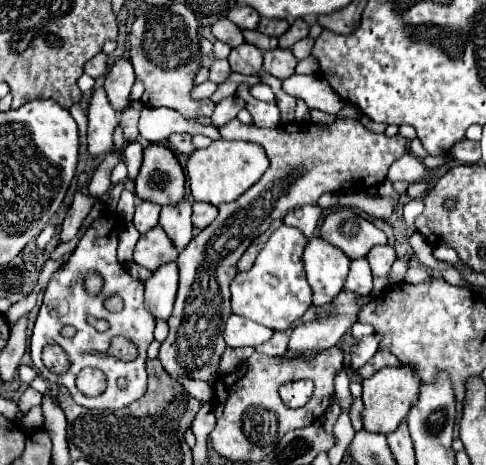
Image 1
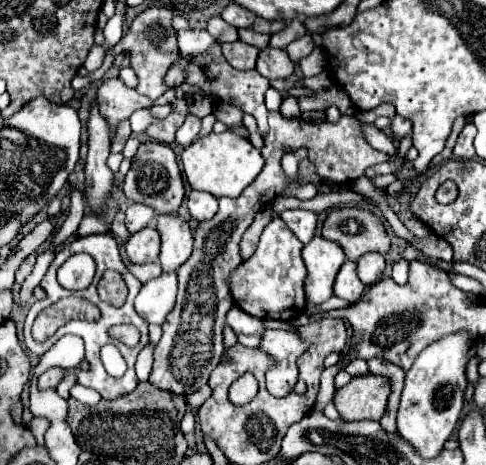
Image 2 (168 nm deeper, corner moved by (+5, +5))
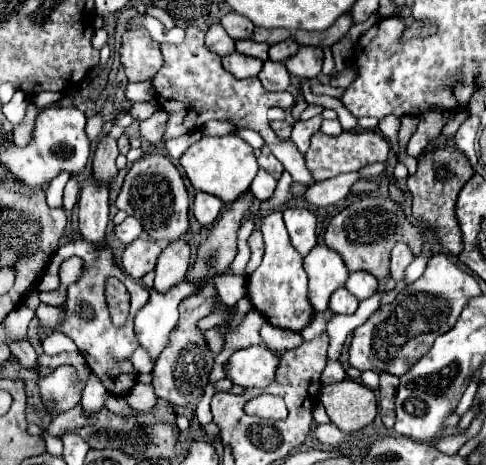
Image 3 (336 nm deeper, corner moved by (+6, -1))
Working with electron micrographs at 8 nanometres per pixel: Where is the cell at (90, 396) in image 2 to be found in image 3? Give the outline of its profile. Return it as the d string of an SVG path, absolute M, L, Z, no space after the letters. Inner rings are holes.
M109 396L109 398L105 398L107 402L105 402L105 408L107 410L111 410L111 412L117 412L117 414L133 414L131 412L131 408L129 408L129 404L123 400L123 398L119 398L119 396Z

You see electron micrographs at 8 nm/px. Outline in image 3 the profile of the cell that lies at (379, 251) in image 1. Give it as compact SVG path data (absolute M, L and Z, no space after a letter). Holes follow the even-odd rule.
M363 270L351 272L347 282L345 282L345 288L353 296L357 296L359 300L365 300L365 298L369 298L369 296L373 296L377 292L377 278L371 276L369 272L363 272Z

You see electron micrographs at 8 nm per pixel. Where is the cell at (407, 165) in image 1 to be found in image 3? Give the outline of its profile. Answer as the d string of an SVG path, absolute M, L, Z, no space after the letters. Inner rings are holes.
M349 172L349 174L341 174L333 180L325 180L325 182L317 182L309 188L307 192L307 202L311 202L313 206L329 206L339 202L341 198L345 198L351 192L351 186L361 180L359 172Z

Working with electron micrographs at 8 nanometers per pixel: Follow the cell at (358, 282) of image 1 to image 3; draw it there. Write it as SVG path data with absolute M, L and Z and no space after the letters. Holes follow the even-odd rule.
M343 286L339 290L335 290L331 294L331 300L329 300L329 308L335 312L335 314L353 314L359 306L359 300Z

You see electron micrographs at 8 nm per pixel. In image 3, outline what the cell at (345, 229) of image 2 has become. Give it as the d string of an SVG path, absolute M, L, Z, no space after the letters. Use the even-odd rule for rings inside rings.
M375 196L359 198L351 206L341 210L335 218L331 218L325 230L325 244L337 254L341 254L349 272L367 270L379 280L389 274L389 254L397 242L407 242L413 254L419 254L423 246L421 230L411 226L405 220L403 210L389 198L375 198Z

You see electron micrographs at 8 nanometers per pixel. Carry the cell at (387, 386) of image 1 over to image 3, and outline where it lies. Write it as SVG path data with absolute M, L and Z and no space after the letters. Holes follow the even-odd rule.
M345 378L339 384L321 388L321 402L331 422L341 432L355 432L369 426L377 416L377 398L361 382Z

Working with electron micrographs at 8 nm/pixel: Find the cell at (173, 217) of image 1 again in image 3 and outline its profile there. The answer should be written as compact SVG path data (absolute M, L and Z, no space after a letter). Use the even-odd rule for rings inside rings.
M173 240L159 254L155 266L155 290L167 292L173 284L181 282L189 268L189 244L185 240Z

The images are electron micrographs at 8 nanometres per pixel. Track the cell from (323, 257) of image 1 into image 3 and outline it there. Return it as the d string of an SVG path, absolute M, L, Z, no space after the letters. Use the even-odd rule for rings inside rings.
M317 244L303 262L309 276L309 302L315 312L323 312L329 306L331 294L345 284L349 272L341 256L325 244Z

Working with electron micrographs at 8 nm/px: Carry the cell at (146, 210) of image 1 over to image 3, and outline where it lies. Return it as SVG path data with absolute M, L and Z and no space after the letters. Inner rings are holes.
M127 216L127 218L123 220L123 224L115 226L115 236L117 236L123 244L131 244L141 232L143 232L141 222L139 222L135 216Z

